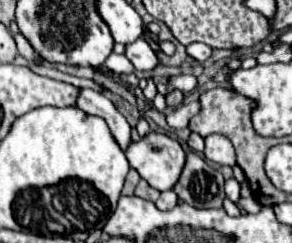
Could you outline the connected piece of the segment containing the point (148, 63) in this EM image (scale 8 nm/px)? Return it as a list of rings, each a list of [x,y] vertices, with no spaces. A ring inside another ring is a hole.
[[[136,39],[136,41],[128,43],[124,55],[126,55],[126,57],[130,59],[130,63],[132,63],[136,69],[140,69],[140,71],[150,71],[150,69],[154,69],[154,67],[158,65],[156,53],[148,47],[148,43],[146,43],[144,39]]]

